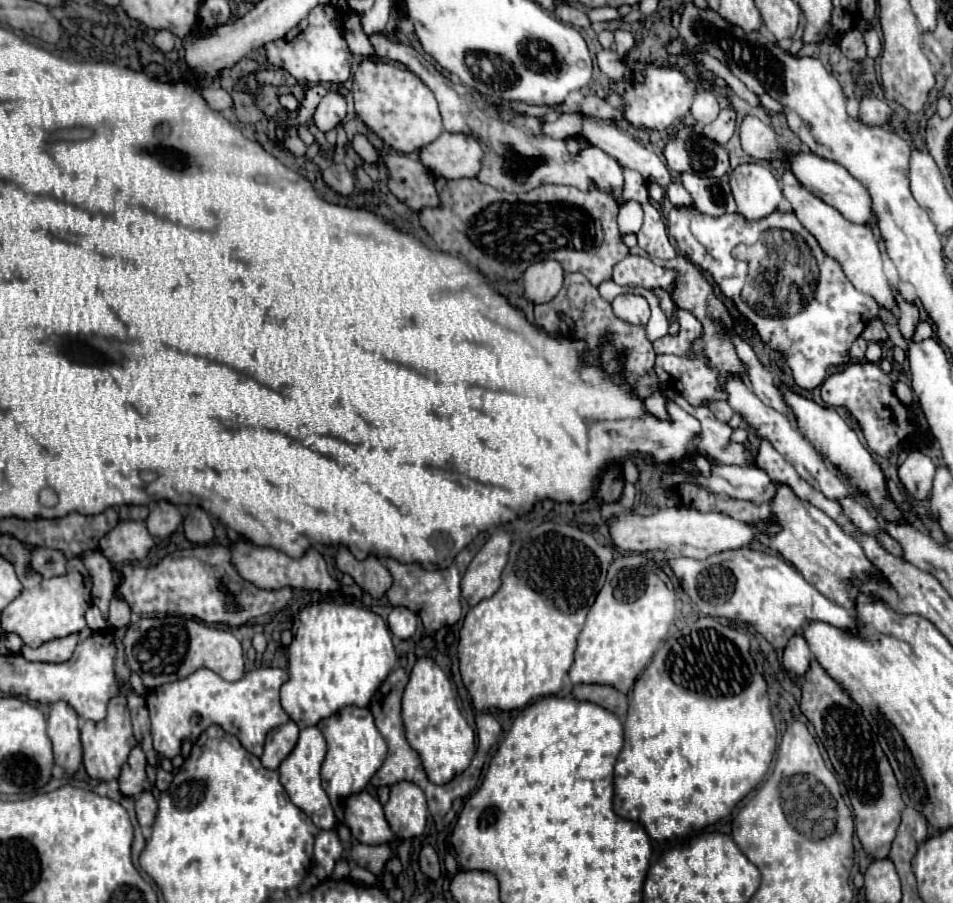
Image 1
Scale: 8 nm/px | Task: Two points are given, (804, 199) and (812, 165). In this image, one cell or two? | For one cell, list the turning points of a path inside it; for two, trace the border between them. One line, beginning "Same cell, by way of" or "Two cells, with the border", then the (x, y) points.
Two cells, with the border (788, 166), (796, 175), (796, 178), (812, 194), (818, 196), (826, 204), (836, 208), (844, 218), (847, 218), (854, 224), (872, 226)

